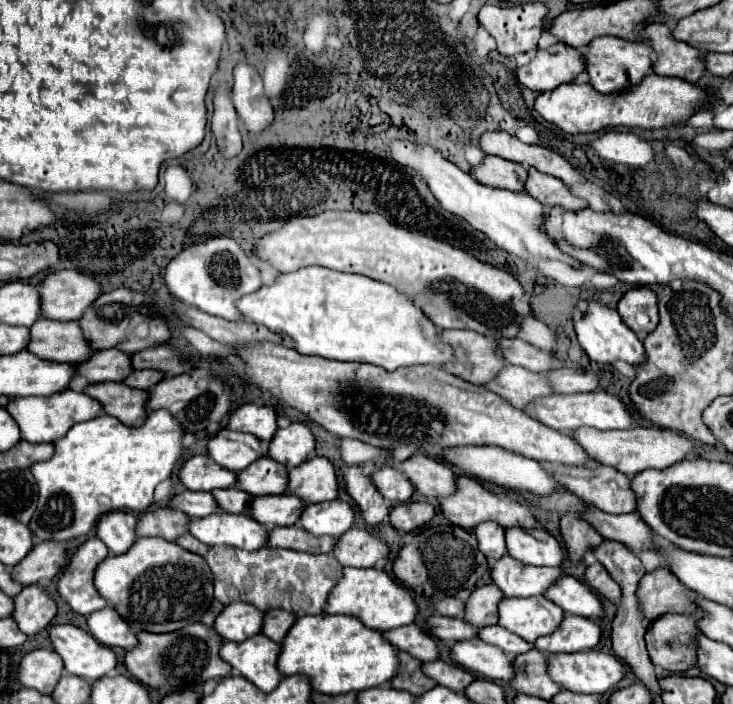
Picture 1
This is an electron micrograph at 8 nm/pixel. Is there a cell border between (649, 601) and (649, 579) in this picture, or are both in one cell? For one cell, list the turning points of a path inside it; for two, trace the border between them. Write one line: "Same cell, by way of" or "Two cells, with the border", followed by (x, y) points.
Same cell, by way of (646, 598)

